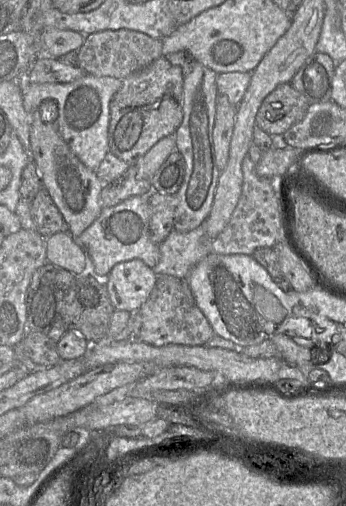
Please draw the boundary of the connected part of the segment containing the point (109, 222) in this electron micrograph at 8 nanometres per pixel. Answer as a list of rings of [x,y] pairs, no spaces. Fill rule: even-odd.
[[[131,197],[115,206],[103,208],[78,239],[91,259],[91,272],[104,279],[115,264],[132,259],[141,259],[150,268],[155,267],[160,260],[160,248],[149,239],[149,222],[150,207],[145,197]]]

